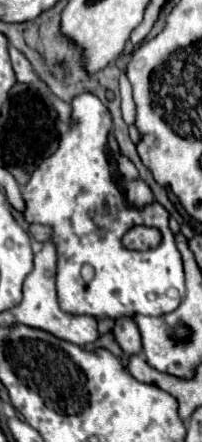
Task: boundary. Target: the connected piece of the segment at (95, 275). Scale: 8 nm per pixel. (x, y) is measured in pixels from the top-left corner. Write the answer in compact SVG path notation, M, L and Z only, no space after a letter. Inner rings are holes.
M83 93L73 99L73 119L75 123L61 135L59 149L55 155L39 165L39 171L31 175L29 183L21 189L27 209L23 213L27 223L41 223L53 227L53 243L57 245L57 295L59 305L67 313L93 315L93 317L125 317L125 315L165 315L173 311L185 297L185 277L179 251L175 251L173 233L169 231L169 213L163 205L153 203L141 209L127 207L123 191L113 181L117 165L107 157L107 133L111 129L109 109L91 93ZM135 225L145 225L161 231L161 243L147 251L129 251L123 247L121 237ZM89 265L89 271L82 271Z

